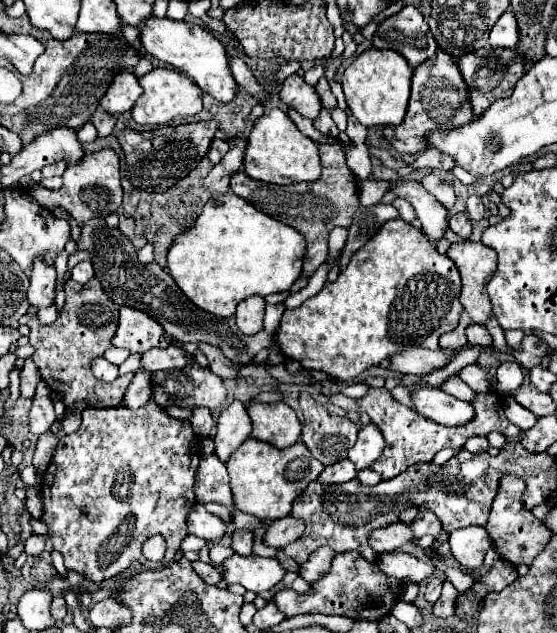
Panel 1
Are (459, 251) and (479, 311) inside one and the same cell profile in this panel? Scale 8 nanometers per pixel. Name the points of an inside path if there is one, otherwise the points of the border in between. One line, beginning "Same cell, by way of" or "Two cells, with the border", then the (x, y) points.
Same cell, by way of (469, 280)

